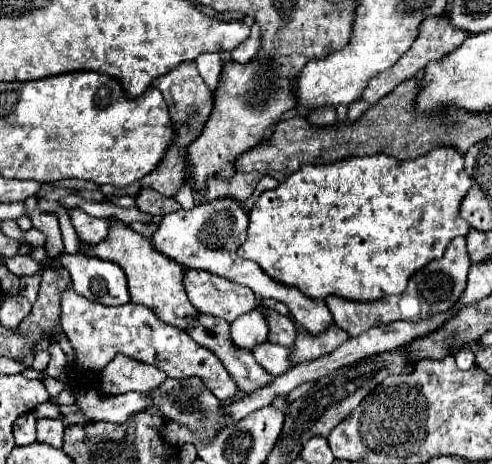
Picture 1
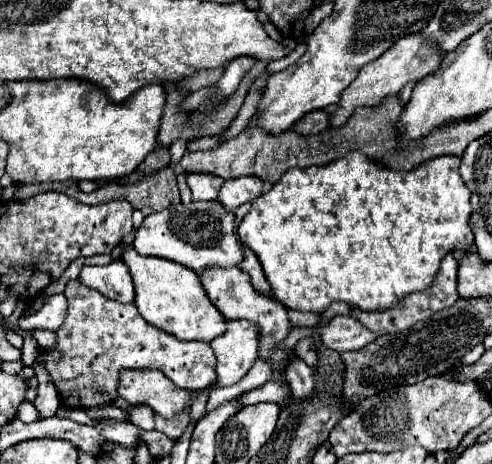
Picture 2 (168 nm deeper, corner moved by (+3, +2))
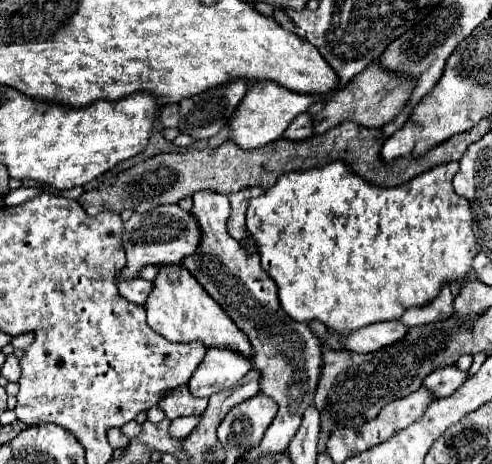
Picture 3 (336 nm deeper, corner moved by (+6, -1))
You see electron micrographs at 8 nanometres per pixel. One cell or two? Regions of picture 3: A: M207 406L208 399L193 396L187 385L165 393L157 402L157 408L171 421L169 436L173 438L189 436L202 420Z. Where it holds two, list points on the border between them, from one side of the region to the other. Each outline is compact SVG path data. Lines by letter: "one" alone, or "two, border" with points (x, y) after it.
A: two, border (202, 416), (200, 414), (191, 414), (171, 421)

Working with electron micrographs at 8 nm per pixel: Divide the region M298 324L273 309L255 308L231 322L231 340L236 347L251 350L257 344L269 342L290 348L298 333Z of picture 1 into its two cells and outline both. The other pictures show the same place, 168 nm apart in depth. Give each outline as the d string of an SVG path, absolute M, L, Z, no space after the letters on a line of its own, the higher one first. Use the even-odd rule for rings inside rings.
M255 308L231 322L231 340L236 347L251 350L268 340L269 327L264 309Z
M269 308L264 309L264 314L269 327L269 342L290 348L298 333L296 321L291 316L286 317Z

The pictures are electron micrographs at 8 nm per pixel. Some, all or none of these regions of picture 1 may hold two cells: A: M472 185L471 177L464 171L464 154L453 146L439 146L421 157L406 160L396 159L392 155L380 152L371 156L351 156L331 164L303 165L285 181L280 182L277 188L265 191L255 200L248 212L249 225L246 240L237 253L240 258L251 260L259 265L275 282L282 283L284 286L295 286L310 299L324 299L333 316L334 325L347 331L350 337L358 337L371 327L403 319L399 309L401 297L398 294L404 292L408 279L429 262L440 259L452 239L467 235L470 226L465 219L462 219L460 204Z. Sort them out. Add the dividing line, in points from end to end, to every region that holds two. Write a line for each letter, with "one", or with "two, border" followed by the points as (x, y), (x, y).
A: two, border (397, 295), (387, 294), (374, 300), (362, 301), (350, 300), (329, 294), (324, 299)

